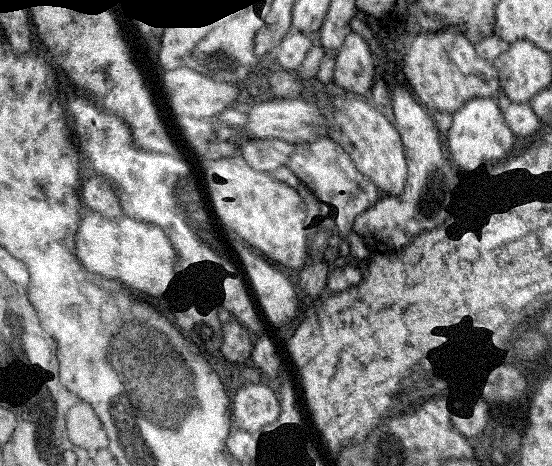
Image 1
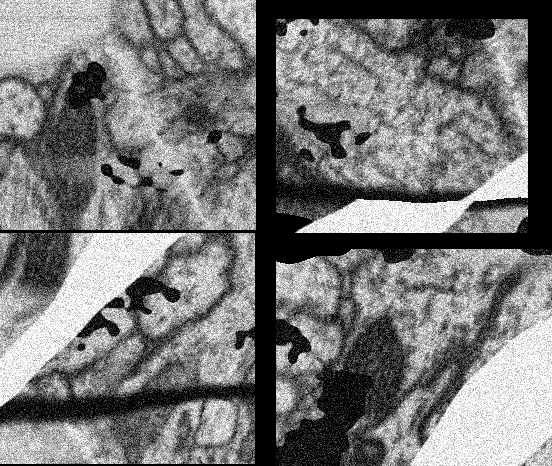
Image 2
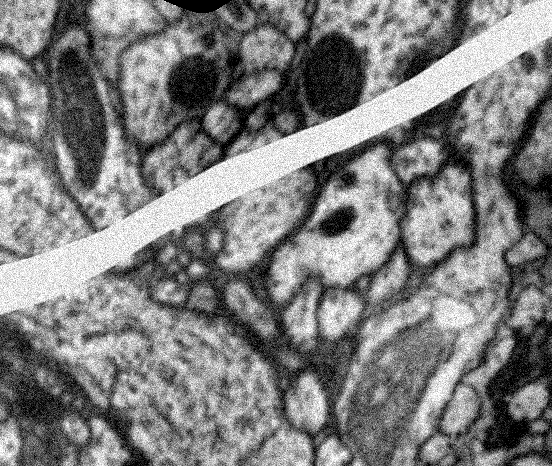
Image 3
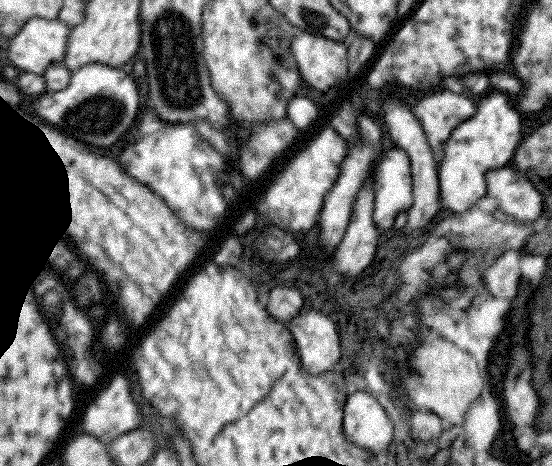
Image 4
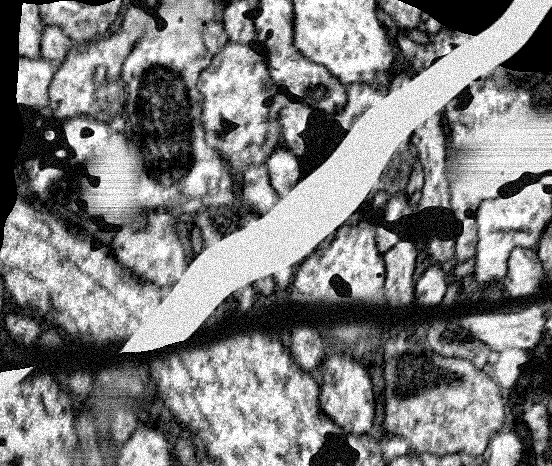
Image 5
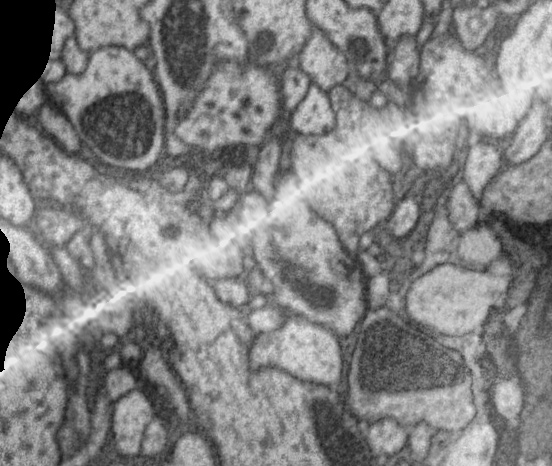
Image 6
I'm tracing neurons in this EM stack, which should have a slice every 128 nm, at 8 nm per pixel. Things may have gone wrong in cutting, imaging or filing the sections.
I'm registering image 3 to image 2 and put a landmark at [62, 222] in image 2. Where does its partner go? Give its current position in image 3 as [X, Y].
[70, 197]

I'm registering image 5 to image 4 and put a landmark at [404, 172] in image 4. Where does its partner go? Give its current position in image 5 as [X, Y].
[435, 271]

